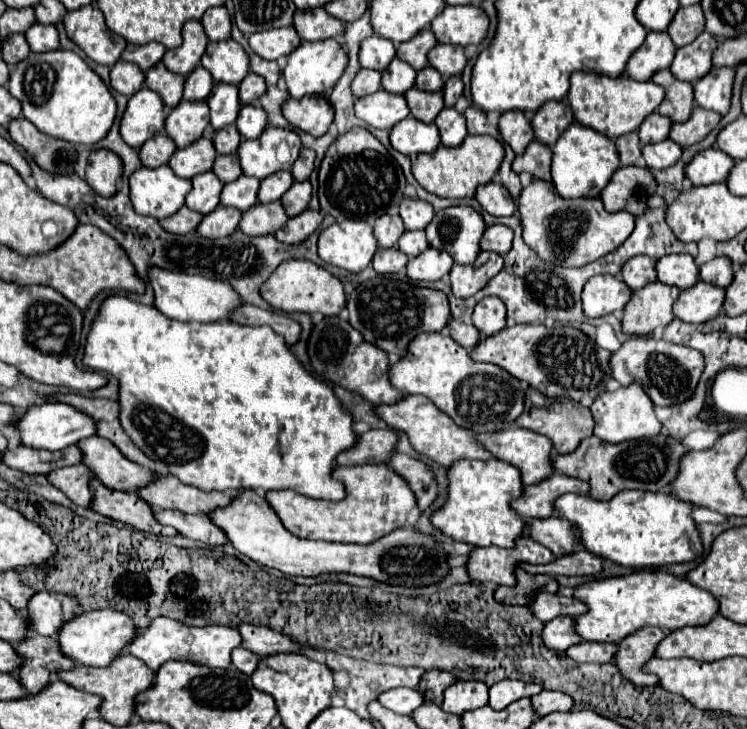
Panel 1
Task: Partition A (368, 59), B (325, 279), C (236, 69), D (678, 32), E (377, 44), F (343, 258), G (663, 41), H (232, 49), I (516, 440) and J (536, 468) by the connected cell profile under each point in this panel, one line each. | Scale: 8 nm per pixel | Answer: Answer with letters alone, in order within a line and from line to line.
A E
B
C H
D
F
G
I J

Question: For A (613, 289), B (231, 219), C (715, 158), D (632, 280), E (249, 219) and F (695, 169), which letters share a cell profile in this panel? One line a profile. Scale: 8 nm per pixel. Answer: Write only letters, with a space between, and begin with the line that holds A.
A
B
C F
D
E

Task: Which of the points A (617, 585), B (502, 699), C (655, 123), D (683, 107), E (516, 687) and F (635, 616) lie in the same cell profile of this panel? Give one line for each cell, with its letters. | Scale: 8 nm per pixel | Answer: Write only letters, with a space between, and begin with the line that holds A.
A F
B E
C
D

